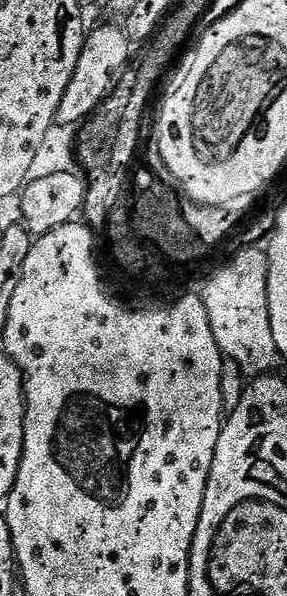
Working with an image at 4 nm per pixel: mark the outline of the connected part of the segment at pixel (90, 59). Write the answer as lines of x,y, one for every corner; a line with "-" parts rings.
106,24
94,31
92,29
85,37
82,52
79,54
78,66
75,74
67,85
66,93
62,96
56,113
56,123
60,125
79,125
93,113
108,97
115,85
116,77
129,65
131,61
127,33
120,27

